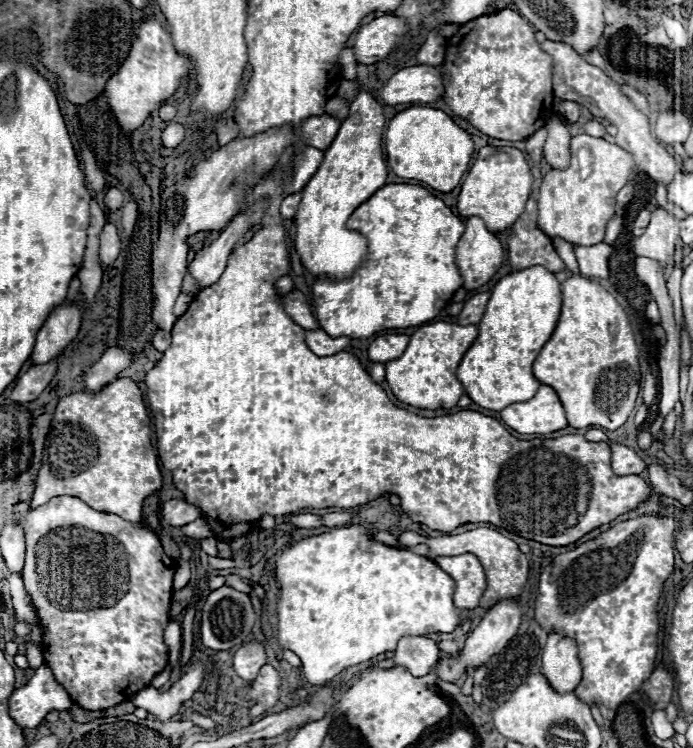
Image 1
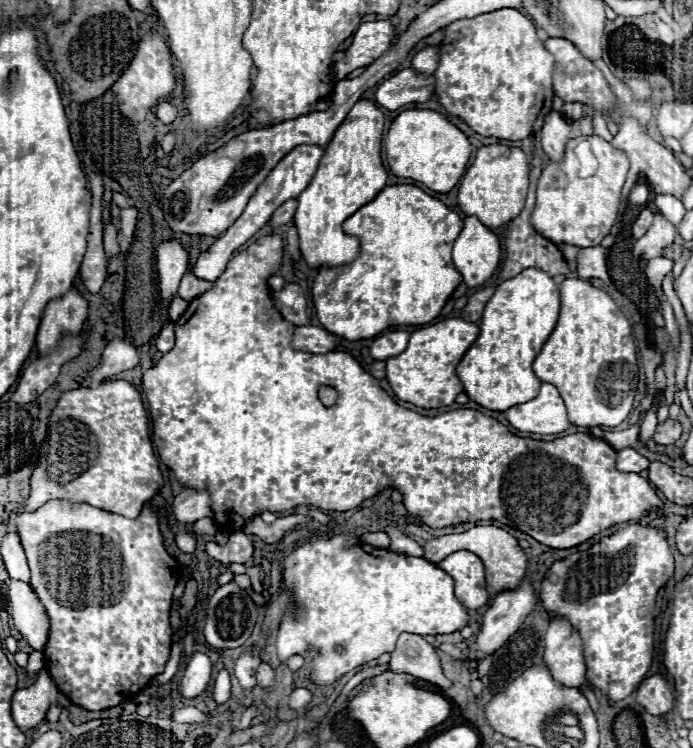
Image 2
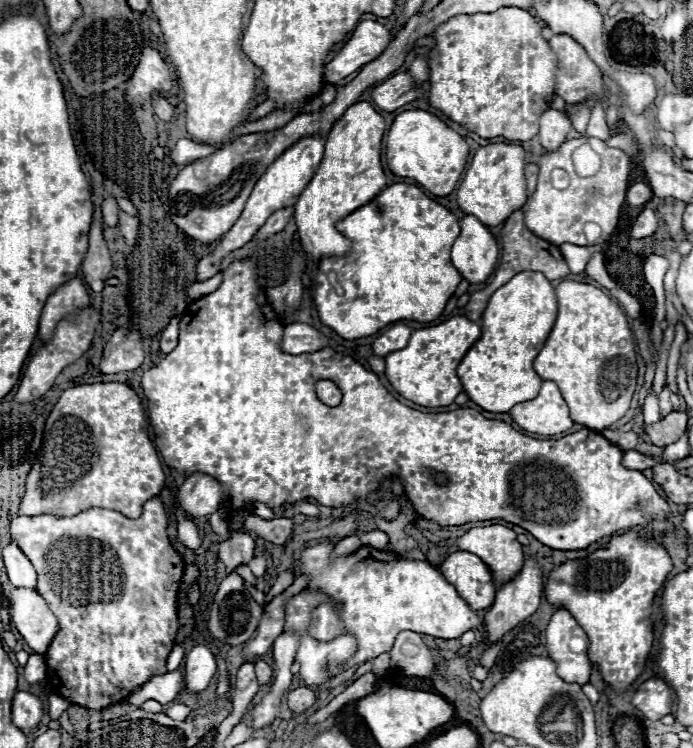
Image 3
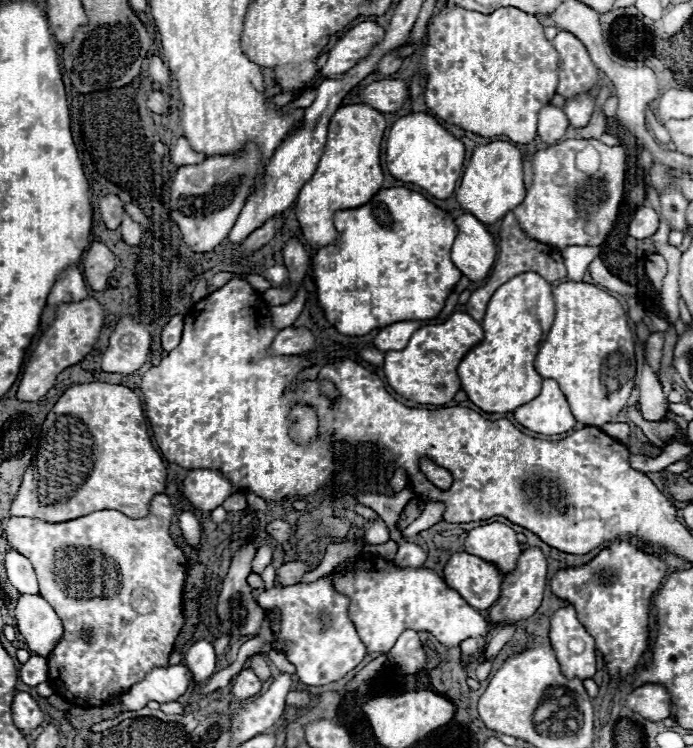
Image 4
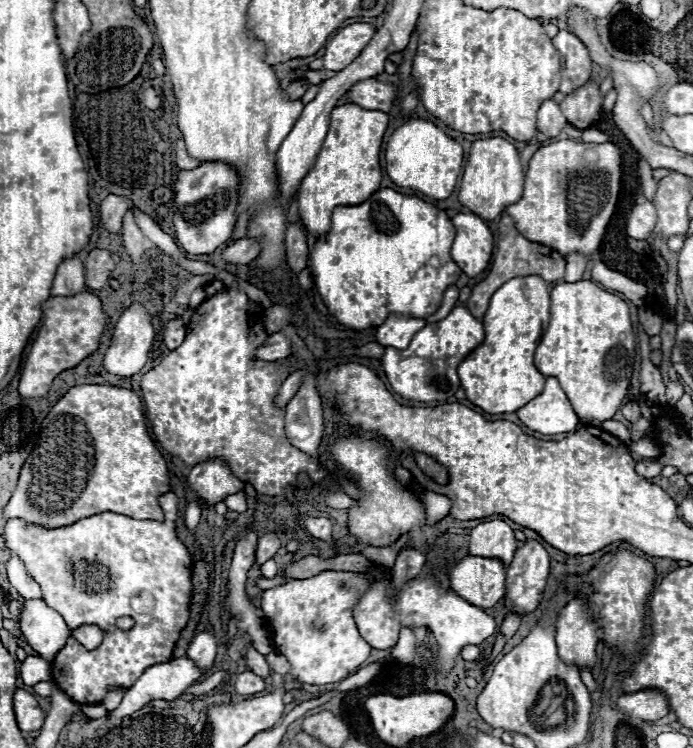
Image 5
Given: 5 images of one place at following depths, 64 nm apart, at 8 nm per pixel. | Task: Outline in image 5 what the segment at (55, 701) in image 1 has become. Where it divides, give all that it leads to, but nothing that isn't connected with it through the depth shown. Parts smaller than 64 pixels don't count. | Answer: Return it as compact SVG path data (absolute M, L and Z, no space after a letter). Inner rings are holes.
M18 688L14 694L14 712L16 712L16 722L18 722L20 730L24 730L24 732L40 730L44 724L46 714L40 708L38 700L22 688Z

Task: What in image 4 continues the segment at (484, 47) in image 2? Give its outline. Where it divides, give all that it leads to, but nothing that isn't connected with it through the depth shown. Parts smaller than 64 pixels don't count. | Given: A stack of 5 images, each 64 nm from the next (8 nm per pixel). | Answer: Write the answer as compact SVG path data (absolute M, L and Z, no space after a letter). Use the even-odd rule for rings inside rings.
M442 4L430 18L428 22L428 32L426 32L426 44L422 46L422 56L420 56L420 64L418 70L422 76L426 76L426 92L424 92L424 100L426 106L442 120L446 120L448 124L454 124L462 130L480 134L480 136L508 136L512 142L518 144L528 144L536 138L536 122L538 122L538 112L542 106L546 106L552 96L556 94L556 86L558 86L558 54L556 48L552 46L550 40L546 40L544 36L544 28L540 24L540 20L536 16L530 16L518 8L498 8L492 14L482 14L482 12L474 12L474 10L460 10L460 6L448 6Z

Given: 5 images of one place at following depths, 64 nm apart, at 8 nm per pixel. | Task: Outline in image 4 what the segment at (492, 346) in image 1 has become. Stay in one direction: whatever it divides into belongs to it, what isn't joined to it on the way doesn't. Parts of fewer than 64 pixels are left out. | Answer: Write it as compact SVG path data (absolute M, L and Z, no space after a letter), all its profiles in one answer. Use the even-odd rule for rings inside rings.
M536 272L518 274L492 294L482 320L482 344L474 346L458 366L462 388L478 408L484 412L512 412L540 394L540 382L544 378L534 370L534 358L552 322L552 286Z

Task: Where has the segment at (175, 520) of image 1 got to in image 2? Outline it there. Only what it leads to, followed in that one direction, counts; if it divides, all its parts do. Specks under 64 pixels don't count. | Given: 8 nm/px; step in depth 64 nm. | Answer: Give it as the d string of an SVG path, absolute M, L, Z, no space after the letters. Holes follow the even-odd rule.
M184 488L172 502L172 514L176 518L176 522L188 524L188 522L196 522L200 518L206 518L212 514L212 500L210 500L210 492L204 490L192 490L192 488Z

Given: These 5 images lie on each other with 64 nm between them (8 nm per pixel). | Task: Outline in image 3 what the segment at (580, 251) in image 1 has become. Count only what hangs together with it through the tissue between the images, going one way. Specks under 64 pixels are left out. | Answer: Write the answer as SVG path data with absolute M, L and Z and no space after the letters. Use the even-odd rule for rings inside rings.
M596 252L592 258L590 258L590 262L588 262L588 266L586 266L586 276L590 276L592 280L596 280L598 284L602 284L604 288L608 288L608 290L618 290L620 286L610 278L610 274L608 274L608 270L606 270L606 264L604 264L604 256L600 254L600 252Z

